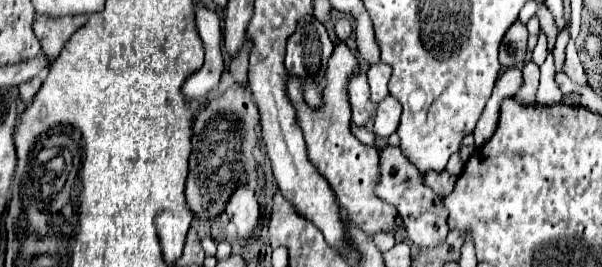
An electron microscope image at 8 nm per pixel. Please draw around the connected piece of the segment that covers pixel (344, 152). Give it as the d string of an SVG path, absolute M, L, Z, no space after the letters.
M336 42L334 52L328 58L328 64L324 70L326 86L322 90L320 108L306 104L302 78L288 76L286 96L290 98L290 102L296 108L296 118L304 132L310 162L318 168L318 172L324 174L324 178L334 188L338 204L344 208L348 220L352 224L356 224L362 232L374 234L374 232L392 228L396 210L392 204L384 202L376 194L376 186L380 182L380 152L374 146L364 146L352 134L352 128L350 128L352 126L352 108L350 108L350 100L348 100L348 84L350 84L350 78L356 76L358 72L360 72L360 66L356 62L354 52L344 42Z

